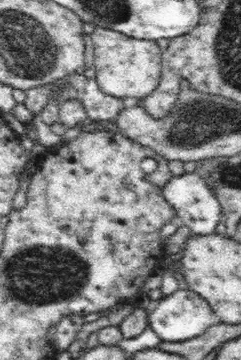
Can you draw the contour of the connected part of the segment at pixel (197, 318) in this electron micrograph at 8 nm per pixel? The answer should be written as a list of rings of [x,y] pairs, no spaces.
[[[188,288],[176,289],[152,302],[152,306],[146,311],[146,318],[147,326],[164,342],[190,340],[214,324],[214,312],[210,310],[208,302]]]

